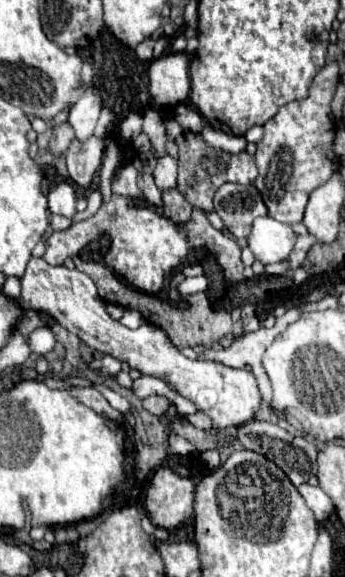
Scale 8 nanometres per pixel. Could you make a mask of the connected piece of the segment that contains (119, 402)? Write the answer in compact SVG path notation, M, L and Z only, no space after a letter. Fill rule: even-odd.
M96 383L94 385L100 393L102 393L102 397L116 409L116 411L120 411L120 413L126 413L126 411L130 411L130 403L122 397L122 395L118 395L116 391L112 391L110 387L106 387L106 385L102 385L102 383Z

